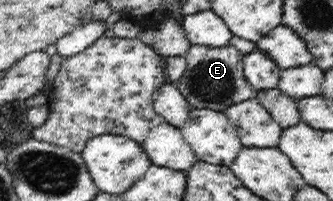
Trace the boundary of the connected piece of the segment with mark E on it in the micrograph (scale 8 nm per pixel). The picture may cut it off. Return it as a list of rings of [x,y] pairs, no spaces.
[[[191,44],[184,57],[187,67],[175,85],[192,108],[224,112],[229,106],[255,96],[255,88],[243,76],[243,54],[232,44],[221,47]]]

